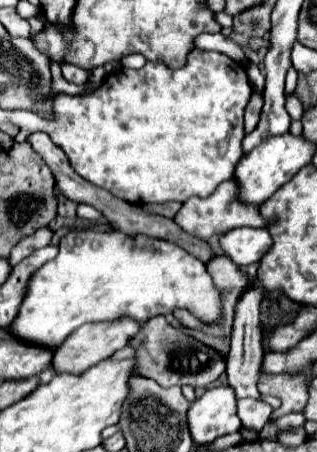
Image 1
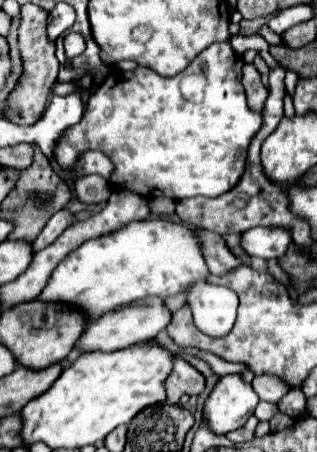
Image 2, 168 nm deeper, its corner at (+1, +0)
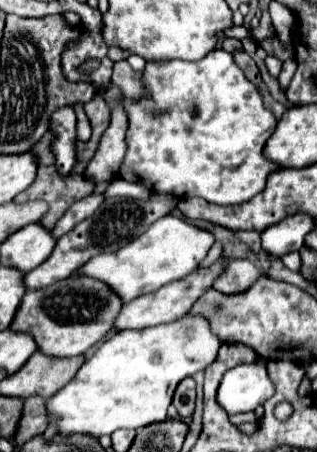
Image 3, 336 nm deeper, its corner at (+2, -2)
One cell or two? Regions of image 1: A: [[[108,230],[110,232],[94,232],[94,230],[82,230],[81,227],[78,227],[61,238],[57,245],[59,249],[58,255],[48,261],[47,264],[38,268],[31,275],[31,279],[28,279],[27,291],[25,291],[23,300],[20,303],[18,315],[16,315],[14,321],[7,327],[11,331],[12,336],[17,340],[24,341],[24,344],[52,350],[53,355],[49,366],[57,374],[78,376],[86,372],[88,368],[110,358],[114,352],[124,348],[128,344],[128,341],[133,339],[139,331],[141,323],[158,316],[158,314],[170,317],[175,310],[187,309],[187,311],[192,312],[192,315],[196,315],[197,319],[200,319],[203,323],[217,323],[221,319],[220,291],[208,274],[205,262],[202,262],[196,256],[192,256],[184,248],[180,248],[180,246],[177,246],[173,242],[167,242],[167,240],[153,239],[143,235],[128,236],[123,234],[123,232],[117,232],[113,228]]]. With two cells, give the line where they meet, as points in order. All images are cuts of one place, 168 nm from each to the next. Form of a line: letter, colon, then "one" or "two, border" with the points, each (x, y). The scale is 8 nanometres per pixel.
A: two, border (140, 323), (131, 318), (86, 322), (75, 329), (52, 350)

